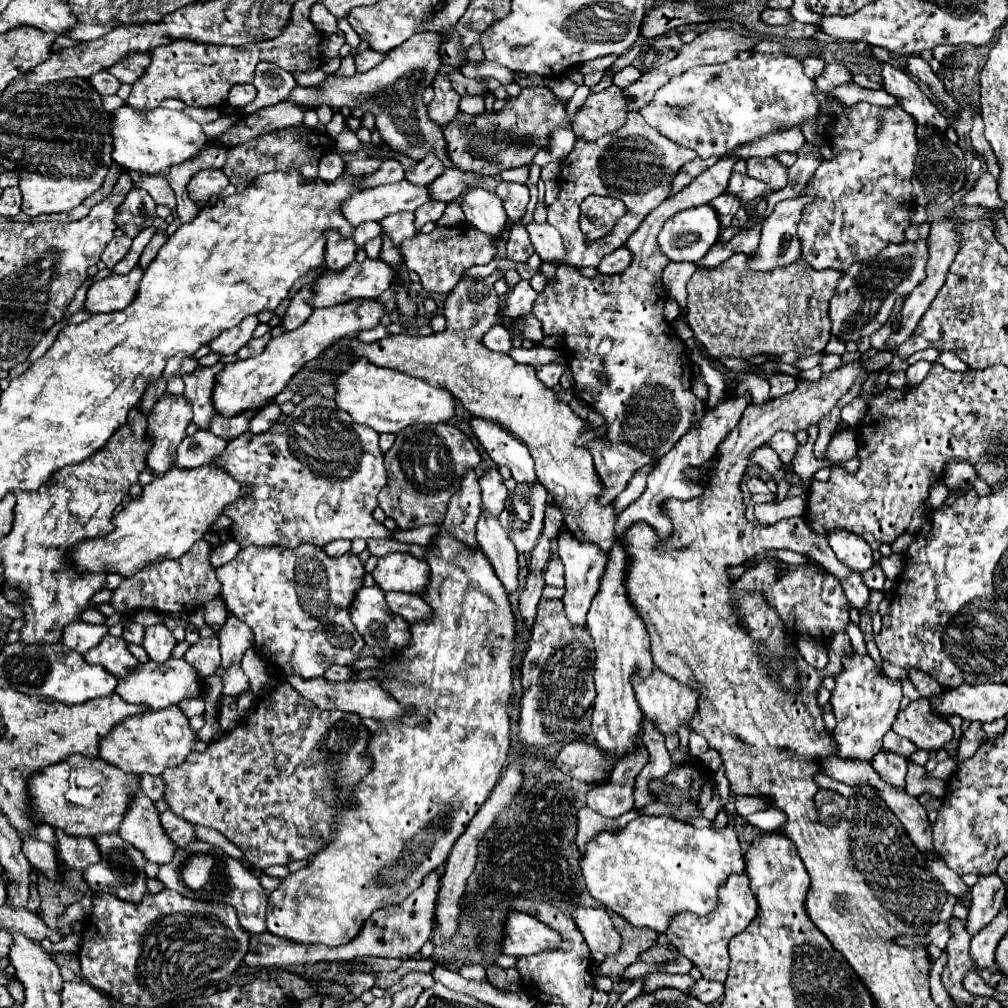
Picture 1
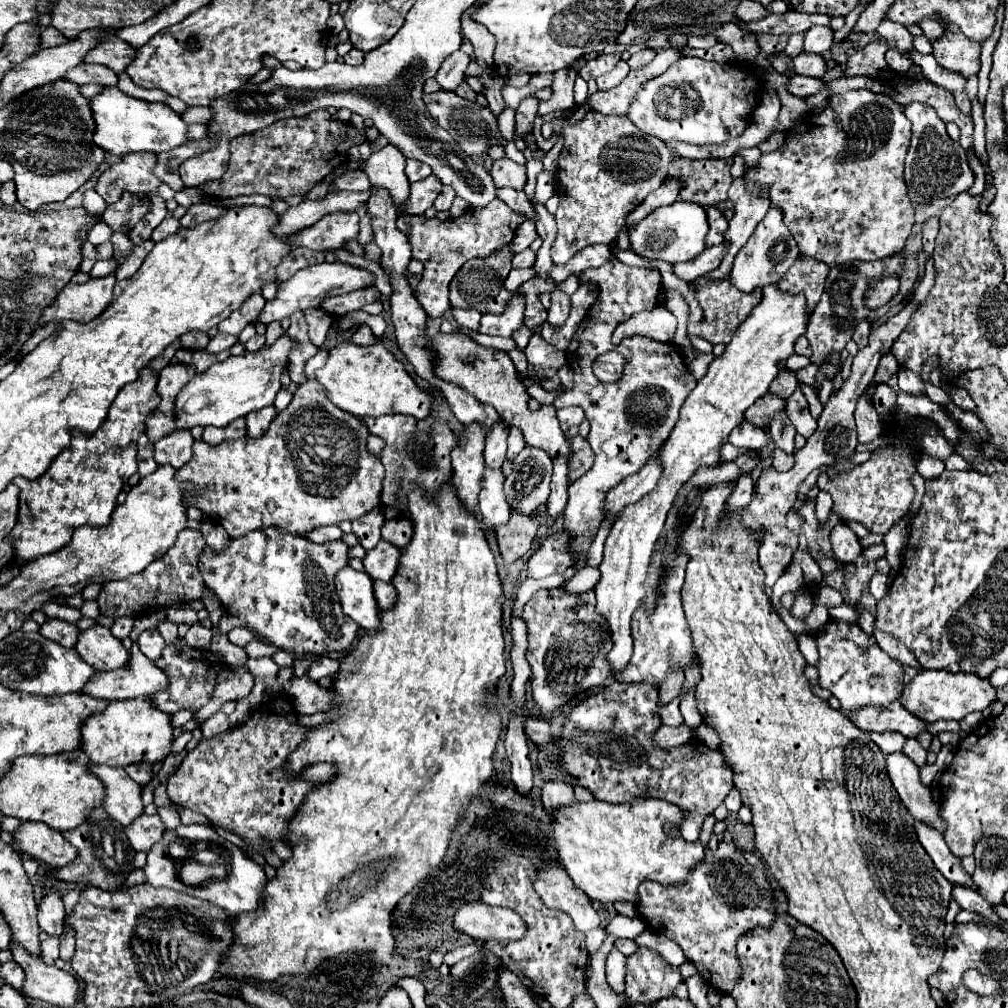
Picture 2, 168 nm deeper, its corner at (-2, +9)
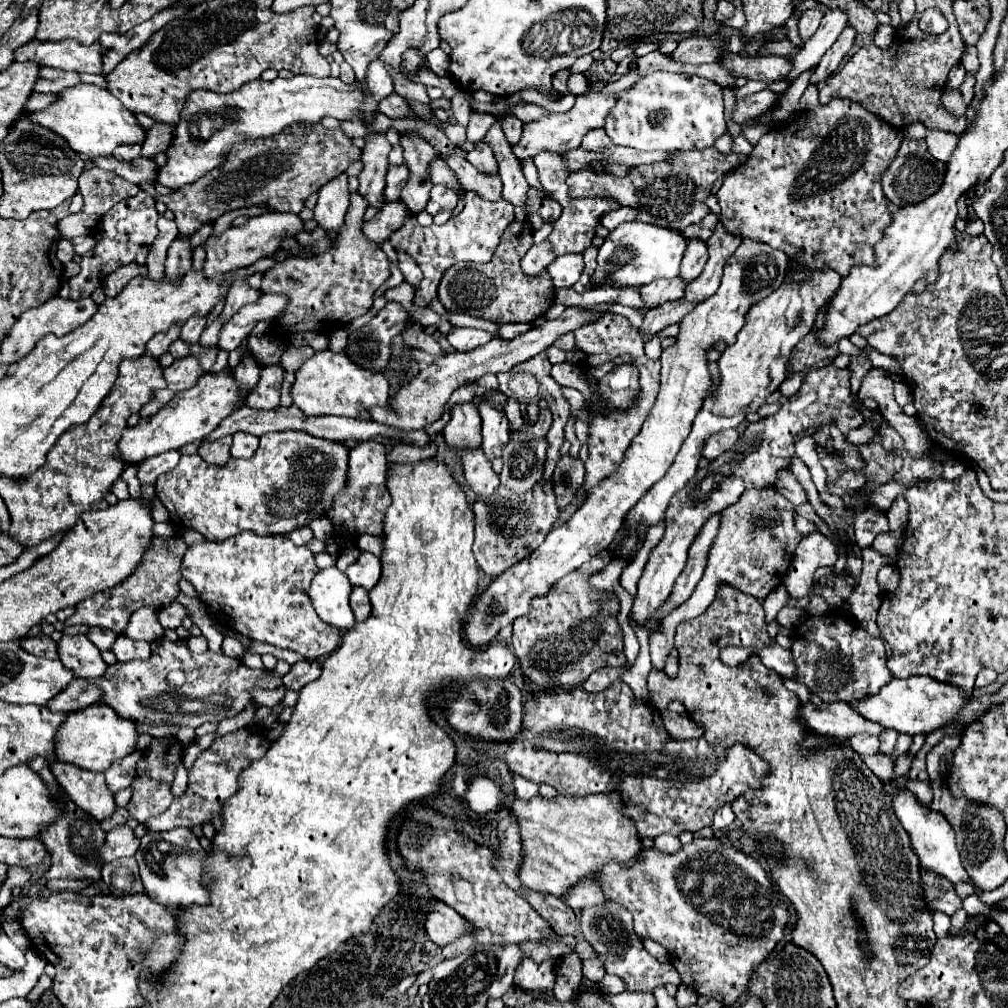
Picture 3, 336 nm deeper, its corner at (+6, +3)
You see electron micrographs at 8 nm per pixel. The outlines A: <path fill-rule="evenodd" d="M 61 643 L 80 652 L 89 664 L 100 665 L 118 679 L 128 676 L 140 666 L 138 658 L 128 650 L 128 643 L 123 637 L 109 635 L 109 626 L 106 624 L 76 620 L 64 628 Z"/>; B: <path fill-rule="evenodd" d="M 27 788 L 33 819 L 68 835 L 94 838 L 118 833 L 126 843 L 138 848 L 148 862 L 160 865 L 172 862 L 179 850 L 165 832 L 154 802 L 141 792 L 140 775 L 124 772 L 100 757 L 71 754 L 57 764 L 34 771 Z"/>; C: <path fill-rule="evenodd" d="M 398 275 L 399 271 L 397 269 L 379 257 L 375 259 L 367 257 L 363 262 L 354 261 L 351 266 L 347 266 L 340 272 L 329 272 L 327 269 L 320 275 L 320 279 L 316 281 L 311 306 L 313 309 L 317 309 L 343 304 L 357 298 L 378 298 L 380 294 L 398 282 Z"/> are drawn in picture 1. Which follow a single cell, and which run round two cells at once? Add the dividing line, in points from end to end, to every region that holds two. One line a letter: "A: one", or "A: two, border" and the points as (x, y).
A: two, border (108, 635), (106, 634), (94, 647), (82, 654)
B: two, border (140, 792), (131, 800), (117, 832)
C: one

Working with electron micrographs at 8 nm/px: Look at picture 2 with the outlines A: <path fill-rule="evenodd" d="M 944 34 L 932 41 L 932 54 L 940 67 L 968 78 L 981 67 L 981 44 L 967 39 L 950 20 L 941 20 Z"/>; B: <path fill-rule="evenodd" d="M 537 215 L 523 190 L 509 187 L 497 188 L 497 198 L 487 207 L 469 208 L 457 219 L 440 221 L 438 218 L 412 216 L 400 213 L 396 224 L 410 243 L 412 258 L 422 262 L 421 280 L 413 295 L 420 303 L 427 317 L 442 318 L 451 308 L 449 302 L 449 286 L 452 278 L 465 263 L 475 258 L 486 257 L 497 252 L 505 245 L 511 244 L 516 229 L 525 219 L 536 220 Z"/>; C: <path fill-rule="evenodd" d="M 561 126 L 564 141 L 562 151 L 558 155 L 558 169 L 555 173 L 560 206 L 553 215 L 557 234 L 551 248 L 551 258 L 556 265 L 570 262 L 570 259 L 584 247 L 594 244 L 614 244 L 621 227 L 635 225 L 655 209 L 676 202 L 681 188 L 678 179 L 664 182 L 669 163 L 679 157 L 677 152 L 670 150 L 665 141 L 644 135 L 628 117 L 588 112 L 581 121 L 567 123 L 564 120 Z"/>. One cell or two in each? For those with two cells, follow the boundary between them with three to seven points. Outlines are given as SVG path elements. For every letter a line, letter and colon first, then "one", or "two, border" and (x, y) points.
A: one
B: two, border (496, 198), (500, 198), (512, 210), (518, 211), (525, 218)
C: two, border (663, 181), (626, 217), (627, 225)

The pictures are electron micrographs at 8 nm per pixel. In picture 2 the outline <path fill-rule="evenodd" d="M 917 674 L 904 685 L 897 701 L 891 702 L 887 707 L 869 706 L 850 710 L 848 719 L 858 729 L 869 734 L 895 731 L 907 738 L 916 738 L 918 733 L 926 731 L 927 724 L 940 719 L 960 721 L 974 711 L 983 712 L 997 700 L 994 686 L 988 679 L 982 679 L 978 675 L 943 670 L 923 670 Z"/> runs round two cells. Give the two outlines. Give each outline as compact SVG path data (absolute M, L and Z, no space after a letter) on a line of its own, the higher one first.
M923 670L917 673L907 685L904 685L898 702L927 724L938 720L960 721L969 713L983 712L995 702L996 692L988 679L964 672L943 670Z
M898 701L891 702L887 707L869 706L850 710L847 716L858 729L869 734L895 731L907 738L916 738L927 728L926 722L912 715Z

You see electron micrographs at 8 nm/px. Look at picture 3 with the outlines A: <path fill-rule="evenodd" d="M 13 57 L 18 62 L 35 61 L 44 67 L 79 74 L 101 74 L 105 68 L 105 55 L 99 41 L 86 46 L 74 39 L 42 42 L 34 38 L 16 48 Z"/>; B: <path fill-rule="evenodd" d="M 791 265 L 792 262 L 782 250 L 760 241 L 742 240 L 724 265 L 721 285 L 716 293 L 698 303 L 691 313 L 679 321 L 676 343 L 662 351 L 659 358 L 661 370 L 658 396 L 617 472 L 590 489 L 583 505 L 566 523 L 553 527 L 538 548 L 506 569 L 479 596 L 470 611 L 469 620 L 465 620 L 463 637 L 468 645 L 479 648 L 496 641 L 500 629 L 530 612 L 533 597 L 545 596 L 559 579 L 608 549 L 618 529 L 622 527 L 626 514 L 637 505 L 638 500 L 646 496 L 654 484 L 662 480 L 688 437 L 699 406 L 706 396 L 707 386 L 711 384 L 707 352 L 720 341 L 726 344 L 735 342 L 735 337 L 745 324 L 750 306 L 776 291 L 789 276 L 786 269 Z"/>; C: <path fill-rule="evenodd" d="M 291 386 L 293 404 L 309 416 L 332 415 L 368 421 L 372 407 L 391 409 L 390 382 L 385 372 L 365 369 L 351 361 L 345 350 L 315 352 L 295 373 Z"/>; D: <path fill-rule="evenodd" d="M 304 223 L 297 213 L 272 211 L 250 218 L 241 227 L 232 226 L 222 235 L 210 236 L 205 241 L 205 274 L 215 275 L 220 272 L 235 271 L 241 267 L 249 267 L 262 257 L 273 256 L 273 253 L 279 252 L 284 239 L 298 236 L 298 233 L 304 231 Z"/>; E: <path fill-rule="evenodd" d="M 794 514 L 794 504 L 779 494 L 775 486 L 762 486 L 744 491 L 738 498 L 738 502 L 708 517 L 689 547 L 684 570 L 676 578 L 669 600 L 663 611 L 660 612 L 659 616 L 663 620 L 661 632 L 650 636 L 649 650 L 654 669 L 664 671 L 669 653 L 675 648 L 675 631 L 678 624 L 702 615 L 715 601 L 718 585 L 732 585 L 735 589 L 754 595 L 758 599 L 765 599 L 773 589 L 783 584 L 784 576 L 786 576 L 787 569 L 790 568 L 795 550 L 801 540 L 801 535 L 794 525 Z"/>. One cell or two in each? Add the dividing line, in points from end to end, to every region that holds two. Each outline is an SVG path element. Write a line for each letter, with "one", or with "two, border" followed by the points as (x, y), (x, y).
A: one
B: one
C: one
D: one
E: two, border (721, 512), (718, 530), (708, 548), (702, 576), (689, 596), (662, 619)

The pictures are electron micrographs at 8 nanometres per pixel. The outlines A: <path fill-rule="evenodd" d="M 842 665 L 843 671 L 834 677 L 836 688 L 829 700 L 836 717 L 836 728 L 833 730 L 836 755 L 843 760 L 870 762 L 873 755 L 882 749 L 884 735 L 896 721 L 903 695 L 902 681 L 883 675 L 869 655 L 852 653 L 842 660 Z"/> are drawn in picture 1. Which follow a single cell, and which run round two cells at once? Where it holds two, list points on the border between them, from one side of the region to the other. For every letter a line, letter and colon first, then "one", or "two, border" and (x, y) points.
A: one

